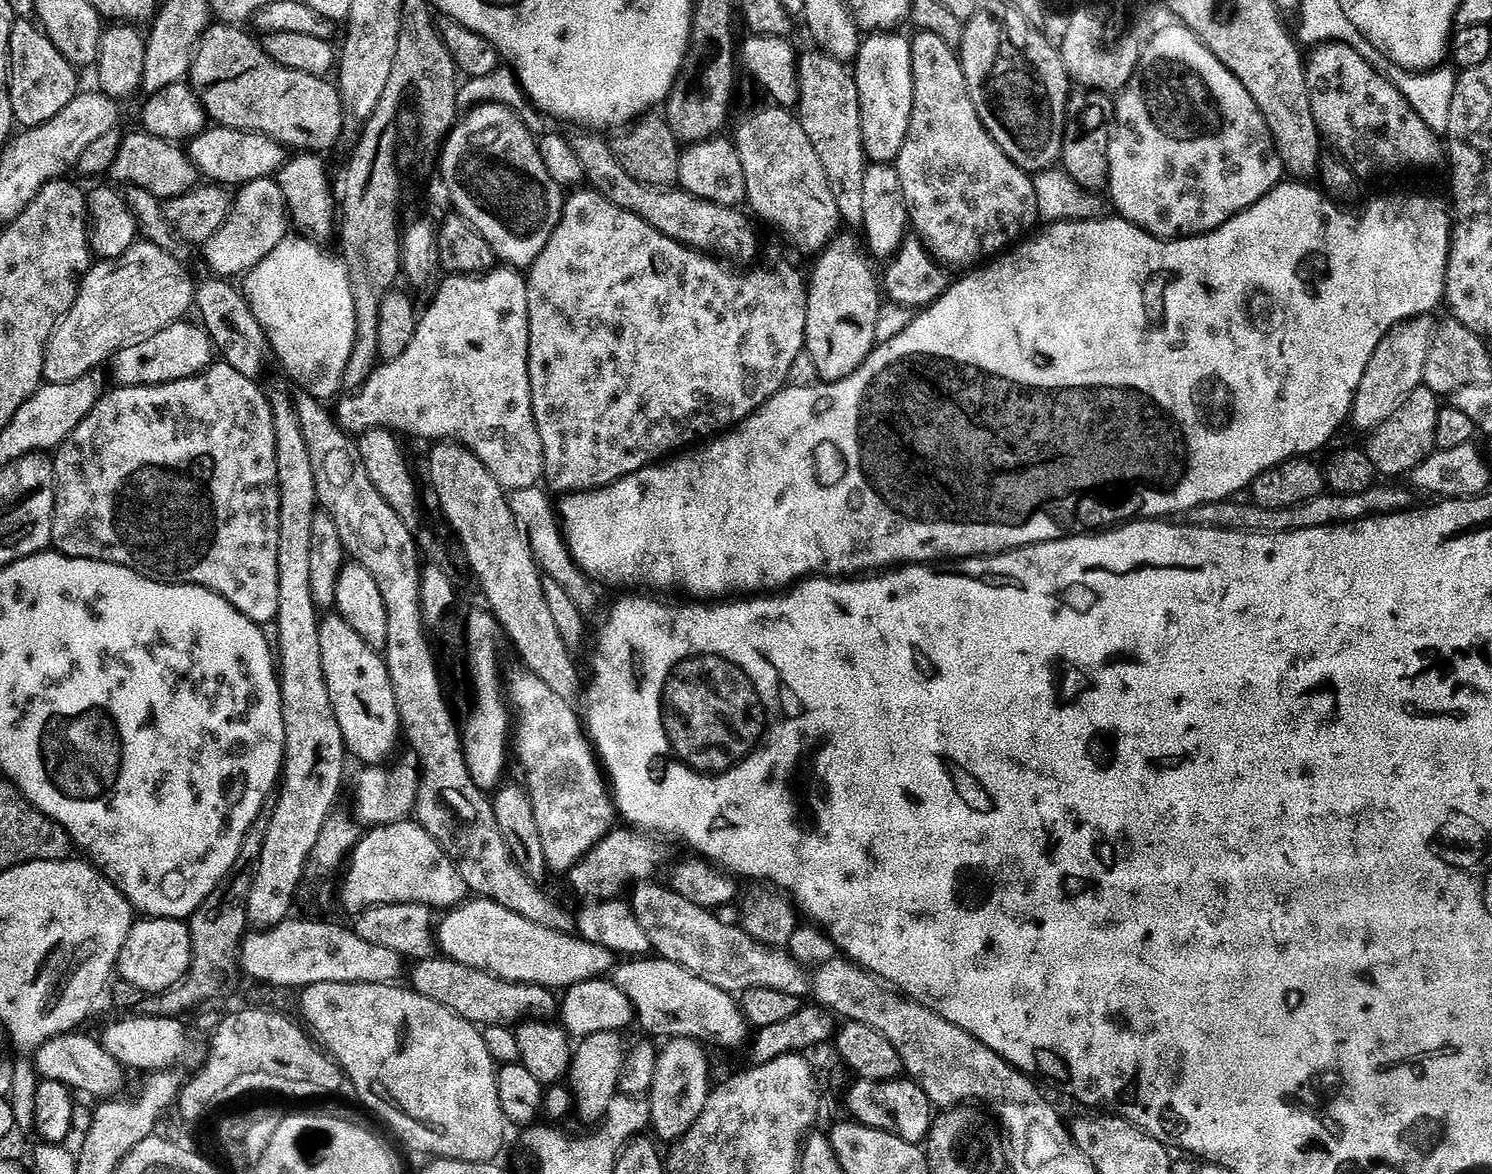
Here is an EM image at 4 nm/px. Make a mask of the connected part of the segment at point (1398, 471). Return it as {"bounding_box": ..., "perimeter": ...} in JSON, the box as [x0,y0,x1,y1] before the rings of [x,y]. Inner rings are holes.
{"bounding_box":[1366,386,1441,477],"perimeter":[[[1421,386],[1414,390],[1414,394],[1410,394],[1410,398],[1406,398],[1406,402],[1402,402],[1401,408],[1394,415],[1386,418],[1382,426],[1371,432],[1367,437],[1366,451],[1381,477],[1407,477],[1430,453],[1436,451],[1434,430],[1438,430],[1438,414],[1441,407],[1441,397]]]}

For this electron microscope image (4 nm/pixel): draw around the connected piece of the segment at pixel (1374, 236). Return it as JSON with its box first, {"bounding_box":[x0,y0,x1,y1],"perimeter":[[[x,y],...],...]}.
{"bounding_box":[558,182,1454,598],"perimeter":[[[1281,182],[1281,183],[1279,183],[1279,184],[1277,184],[1277,185],[1276,185],[1276,187],[1274,187],[1274,188],[1272,188],[1272,189],[1271,189],[1271,190],[1269,190],[1269,192],[1267,192],[1267,194],[1265,194],[1265,196],[1264,196],[1264,197],[1262,197],[1262,198],[1261,198],[1261,199],[1260,199],[1260,201],[1259,201],[1259,202],[1258,202],[1258,203],[1256,203],[1256,204],[1255,204],[1255,206],[1254,206],[1254,207],[1252,207],[1252,208],[1247,208],[1247,209],[1246,209],[1246,210],[1245,210],[1245,211],[1244,211],[1244,212],[1243,212],[1243,213],[1242,213],[1242,214],[1238,214],[1238,215],[1237,215],[1237,216],[1235,216],[1235,217],[1234,217],[1234,218],[1230,218],[1230,222],[1226,222],[1226,223],[1225,223],[1225,224],[1223,224],[1223,226],[1222,226],[1222,227],[1221,227],[1221,228],[1219,228],[1219,229],[1218,229],[1218,230],[1214,230],[1214,231],[1213,231],[1213,232],[1208,232],[1208,233],[1207,233],[1207,234],[1205,234],[1205,236],[1188,236],[1188,237],[1187,237],[1187,238],[1185,238],[1185,239],[1184,239],[1184,240],[1159,240],[1159,238],[1158,238],[1158,237],[1157,237],[1157,236],[1151,236],[1151,235],[1150,235],[1150,233],[1148,233],[1148,232],[1143,232],[1143,230],[1142,230],[1142,229],[1140,229],[1140,228],[1139,228],[1139,227],[1138,227],[1138,226],[1134,226],[1134,225],[1133,225],[1133,224],[1132,224],[1132,223],[1131,223],[1131,222],[1130,222],[1130,221],[1129,221],[1129,220],[1122,220],[1122,219],[1119,219],[1119,218],[1113,218],[1113,220],[1104,220],[1104,219],[1105,219],[1105,218],[1097,218],[1097,219],[1095,219],[1095,220],[1070,220],[1070,221],[1067,221],[1067,222],[1052,222],[1052,223],[1049,223],[1049,224],[1048,224],[1048,225],[1047,225],[1047,227],[1045,227],[1045,228],[1048,228],[1048,229],[1046,229],[1046,230],[1045,230],[1045,232],[1040,232],[1040,231],[1037,231],[1037,232],[1036,232],[1036,233],[1035,233],[1035,234],[1032,234],[1032,235],[1029,235],[1029,236],[1028,236],[1028,237],[1027,237],[1027,239],[1025,239],[1025,240],[1024,240],[1024,241],[1023,241],[1023,242],[1020,242],[1020,243],[1017,243],[1017,244],[1016,244],[1016,245],[1015,245],[1015,247],[1013,247],[1013,248],[1012,248],[1012,249],[1011,249],[1011,250],[1008,250],[1008,251],[1005,251],[1005,252],[1004,252],[1004,253],[1003,253],[1003,254],[1001,254],[1001,255],[999,255],[999,256],[997,256],[997,257],[995,257],[995,259],[993,259],[993,260],[992,260],[992,261],[991,261],[991,262],[988,262],[988,263],[985,263],[985,264],[984,264],[984,265],[983,265],[983,266],[980,266],[980,267],[977,267],[977,268],[976,268],[976,269],[975,269],[975,270],[972,270],[972,271],[969,271],[969,272],[968,272],[968,273],[967,273],[967,274],[964,274],[964,275],[961,275],[961,276],[964,276],[964,277],[962,277],[962,278],[961,278],[961,280],[960,280],[960,281],[958,281],[958,282],[957,282],[957,284],[956,284],[956,281],[955,281],[955,283],[953,283],[953,284],[952,284],[952,285],[951,285],[951,287],[949,287],[949,289],[948,289],[948,291],[947,291],[947,292],[945,292],[945,293],[944,293],[944,295],[943,295],[943,296],[941,296],[941,297],[940,297],[940,299],[939,299],[939,300],[937,300],[937,301],[936,301],[936,303],[934,303],[934,304],[930,304],[930,305],[928,305],[928,307],[927,307],[927,308],[925,308],[925,309],[923,309],[923,311],[921,311],[921,312],[920,312],[920,313],[919,313],[919,315],[917,315],[917,316],[920,316],[920,317],[918,317],[918,318],[917,318],[917,320],[916,320],[916,321],[914,321],[914,322],[913,322],[913,324],[908,324],[908,325],[906,325],[906,326],[905,326],[905,328],[904,328],[904,329],[902,329],[902,330],[901,330],[901,332],[900,332],[900,333],[898,333],[898,334],[897,334],[897,336],[892,336],[892,337],[890,337],[890,338],[889,338],[889,340],[888,340],[888,341],[886,341],[886,342],[885,342],[885,344],[884,344],[884,341],[883,341],[883,342],[880,342],[880,343],[877,343],[877,345],[876,345],[876,347],[875,347],[875,348],[873,348],[873,349],[872,349],[872,353],[871,353],[871,354],[870,354],[870,355],[869,355],[869,356],[868,356],[868,357],[867,357],[867,358],[866,358],[866,362],[862,362],[862,366],[858,366],[858,370],[854,370],[854,374],[850,374],[850,375],[849,375],[849,376],[847,376],[847,377],[846,377],[846,378],[842,378],[842,379],[841,379],[841,380],[839,380],[839,381],[838,381],[838,382],[834,382],[834,383],[833,383],[833,384],[829,384],[829,383],[827,383],[827,382],[817,382],[817,383],[816,383],[816,385],[815,385],[815,386],[813,386],[813,387],[812,387],[812,388],[790,388],[790,387],[787,387],[787,386],[786,386],[786,387],[785,387],[785,388],[784,388],[784,389],[783,389],[783,390],[782,390],[782,391],[781,391],[781,392],[779,392],[779,393],[778,393],[778,394],[774,394],[774,395],[773,395],[773,396],[771,396],[771,397],[770,397],[770,398],[769,398],[769,399],[768,399],[768,400],[767,400],[767,402],[766,402],[766,403],[765,403],[765,404],[763,404],[763,405],[762,405],[762,407],[760,407],[760,408],[759,408],[759,409],[758,409],[758,411],[757,411],[757,412],[755,412],[755,414],[754,414],[754,415],[752,415],[752,416],[748,416],[748,417],[747,417],[747,418],[746,418],[746,419],[744,419],[744,421],[743,421],[743,422],[742,422],[742,423],[740,423],[740,424],[737,424],[737,425],[736,425],[736,427],[735,427],[735,428],[733,428],[733,429],[731,429],[731,430],[729,430],[729,431],[727,431],[727,432],[725,432],[725,433],[723,433],[723,434],[720,434],[720,435],[717,435],[717,436],[716,436],[716,437],[715,437],[715,438],[712,438],[712,439],[709,439],[709,440],[708,440],[708,441],[707,441],[707,442],[704,442],[704,443],[701,443],[701,444],[700,444],[700,445],[699,445],[699,446],[696,446],[696,447],[693,447],[693,448],[692,448],[692,449],[691,449],[691,450],[684,450],[684,451],[681,451],[681,452],[680,452],[680,453],[679,453],[679,454],[676,454],[676,455],[673,455],[673,456],[672,456],[672,457],[671,457],[671,458],[668,458],[668,459],[665,459],[665,460],[664,460],[664,461],[663,461],[663,462],[657,462],[657,463],[654,463],[654,464],[650,464],[650,465],[648,465],[648,467],[647,467],[647,468],[643,468],[643,469],[642,469],[642,470],[638,470],[638,471],[637,471],[637,472],[635,472],[635,473],[634,473],[634,474],[630,474],[630,475],[629,475],[629,476],[627,476],[627,477],[626,477],[626,478],[622,478],[622,479],[621,479],[621,480],[619,480],[619,481],[618,481],[618,482],[614,482],[614,483],[613,483],[613,484],[611,484],[611,485],[610,485],[610,486],[606,486],[606,487],[605,487],[605,488],[596,488],[596,489],[595,489],[595,490],[593,490],[593,491],[592,491],[592,492],[574,492],[574,493],[571,493],[571,494],[568,494],[568,495],[565,495],[565,496],[564,496],[564,497],[563,497],[563,499],[561,499],[561,500],[564,500],[564,501],[562,501],[562,502],[561,502],[561,501],[559,501],[559,504],[558,504],[558,515],[559,515],[559,518],[560,518],[560,522],[561,522],[561,525],[562,525],[562,527],[563,527],[563,530],[564,530],[564,541],[565,541],[565,542],[567,542],[567,544],[568,544],[568,549],[569,549],[569,550],[570,550],[570,554],[571,554],[571,555],[572,555],[572,557],[573,557],[573,558],[574,558],[574,559],[575,559],[575,560],[576,560],[576,564],[577,564],[577,566],[579,566],[579,567],[580,567],[580,569],[581,569],[581,570],[582,570],[582,571],[584,571],[584,575],[585,575],[585,576],[587,576],[587,577],[589,577],[589,578],[591,578],[591,579],[592,579],[592,580],[593,580],[593,581],[596,581],[596,580],[605,580],[605,582],[606,582],[606,583],[608,583],[608,584],[624,584],[624,583],[626,583],[626,582],[628,582],[628,581],[630,581],[630,580],[645,580],[645,582],[646,582],[646,583],[648,583],[648,584],[654,584],[654,585],[655,585],[655,586],[656,586],[656,587],[658,587],[658,588],[681,588],[681,590],[682,590],[682,591],[684,591],[684,592],[690,592],[690,593],[692,593],[692,594],[694,594],[694,595],[696,595],[696,596],[693,596],[693,597],[696,597],[696,598],[724,598],[724,597],[727,597],[727,596],[724,596],[724,595],[726,595],[726,594],[727,594],[727,592],[736,592],[736,591],[740,591],[740,592],[736,592],[736,593],[740,593],[740,594],[760,594],[760,593],[763,593],[763,592],[764,592],[764,591],[765,591],[765,590],[782,590],[782,589],[785,589],[785,588],[786,588],[786,587],[787,587],[787,586],[790,586],[790,585],[792,585],[792,584],[794,584],[794,583],[795,583],[795,582],[796,582],[796,581],[799,581],[799,580],[800,580],[800,579],[801,579],[801,578],[812,578],[812,577],[816,577],[816,578],[848,578],[848,577],[851,577],[851,576],[852,576],[852,575],[853,575],[853,574],[868,574],[868,573],[871,573],[871,572],[872,572],[872,571],[873,571],[873,570],[888,570],[888,569],[891,569],[891,568],[892,568],[892,567],[893,567],[893,566],[907,566],[907,565],[909,565],[909,564],[932,564],[932,563],[933,563],[933,562],[955,562],[955,561],[958,561],[958,560],[967,560],[967,559],[969,559],[969,558],[975,558],[975,557],[978,557],[978,556],[999,556],[999,555],[1000,555],[1000,553],[1001,553],[1001,552],[1010,552],[1010,551],[1012,551],[1012,549],[1014,549],[1014,548],[1029,548],[1029,546],[1031,546],[1031,545],[1032,545],[1032,544],[1045,544],[1045,543],[1046,543],[1046,542],[1050,542],[1050,541],[1051,541],[1051,540],[1064,540],[1064,539],[1065,539],[1065,538],[1067,538],[1067,536],[1070,536],[1070,535],[1073,535],[1073,534],[1092,534],[1092,533],[1095,533],[1095,532],[1096,532],[1096,531],[1097,531],[1097,530],[1104,530],[1104,529],[1107,529],[1107,528],[1108,528],[1108,527],[1109,527],[1109,526],[1120,526],[1120,525],[1123,525],[1123,524],[1124,524],[1124,523],[1125,523],[1125,522],[1135,522],[1135,521],[1137,521],[1137,520],[1154,520],[1154,519],[1157,519],[1157,518],[1176,518],[1176,517],[1179,517],[1179,516],[1176,516],[1176,515],[1178,515],[1178,514],[1179,514],[1179,512],[1184,512],[1184,514],[1188,514],[1188,513],[1191,513],[1191,511],[1192,511],[1192,509],[1194,509],[1194,508],[1197,508],[1197,507],[1198,507],[1198,506],[1199,506],[1199,505],[1200,505],[1200,504],[1209,504],[1209,503],[1210,503],[1210,502],[1218,502],[1218,501],[1219,501],[1219,500],[1230,500],[1230,499],[1233,499],[1233,498],[1236,498],[1236,497],[1239,497],[1239,496],[1240,496],[1240,495],[1241,495],[1241,494],[1240,494],[1240,493],[1239,493],[1239,492],[1240,492],[1240,491],[1242,491],[1242,490],[1243,490],[1243,488],[1244,488],[1244,491],[1245,491],[1245,490],[1248,490],[1248,489],[1251,489],[1251,486],[1252,486],[1252,483],[1254,483],[1254,481],[1255,481],[1255,480],[1257,480],[1257,478],[1258,478],[1258,477],[1259,477],[1259,476],[1261,476],[1261,475],[1262,475],[1262,474],[1263,474],[1263,473],[1264,473],[1264,472],[1265,472],[1265,471],[1266,471],[1266,470],[1270,470],[1270,469],[1271,469],[1271,468],[1273,468],[1273,467],[1274,467],[1274,466],[1278,466],[1278,465],[1279,465],[1279,464],[1281,464],[1281,463],[1282,463],[1282,462],[1286,462],[1286,461],[1287,461],[1287,460],[1294,460],[1294,459],[1297,459],[1297,458],[1308,458],[1308,457],[1311,457],[1311,456],[1312,456],[1312,455],[1313,455],[1313,454],[1312,454],[1312,453],[1311,453],[1311,452],[1316,452],[1316,451],[1318,451],[1318,450],[1319,450],[1319,448],[1324,448],[1324,447],[1325,447],[1325,448],[1324,448],[1324,449],[1327,449],[1327,448],[1328,448],[1328,447],[1329,447],[1329,445],[1331,445],[1331,444],[1332,444],[1332,443],[1333,443],[1333,441],[1332,441],[1332,442],[1331,442],[1331,440],[1332,440],[1332,439],[1334,439],[1334,438],[1335,438],[1335,436],[1336,436],[1336,431],[1338,431],[1338,430],[1339,430],[1339,428],[1340,428],[1340,427],[1342,427],[1342,426],[1343,426],[1343,424],[1346,424],[1346,421],[1347,421],[1347,420],[1348,420],[1348,419],[1349,419],[1349,417],[1351,417],[1351,415],[1352,415],[1352,403],[1353,403],[1353,402],[1354,402],[1354,398],[1355,398],[1355,397],[1356,397],[1356,391],[1357,391],[1357,390],[1358,390],[1358,386],[1362,386],[1362,374],[1366,374],[1366,366],[1370,366],[1370,358],[1374,358],[1374,350],[1378,350],[1378,342],[1382,342],[1382,338],[1383,338],[1383,337],[1384,337],[1384,336],[1385,336],[1385,334],[1386,334],[1386,333],[1387,333],[1387,332],[1389,332],[1389,331],[1391,331],[1391,329],[1392,329],[1392,328],[1396,328],[1396,327],[1398,327],[1398,326],[1399,326],[1399,324],[1403,324],[1403,323],[1404,323],[1404,321],[1406,321],[1406,320],[1415,320],[1415,319],[1416,319],[1416,317],[1417,317],[1417,316],[1426,316],[1426,315],[1429,315],[1429,314],[1432,314],[1432,313],[1435,313],[1435,311],[1434,311],[1434,310],[1435,310],[1435,308],[1436,308],[1436,307],[1438,307],[1438,306],[1439,306],[1439,304],[1440,304],[1440,307],[1441,307],[1441,304],[1442,304],[1442,301],[1443,301],[1443,300],[1444,300],[1444,287],[1445,287],[1445,286],[1446,286],[1446,270],[1447,270],[1447,269],[1448,269],[1448,255],[1449,255],[1449,254],[1450,254],[1450,250],[1451,250],[1451,249],[1452,249],[1452,222],[1453,222],[1453,219],[1454,219],[1454,217],[1453,217],[1453,215],[1452,215],[1452,213],[1451,213],[1451,211],[1450,211],[1450,208],[1449,208],[1449,205],[1448,205],[1448,204],[1447,204],[1447,203],[1445,203],[1445,201],[1444,201],[1444,204],[1443,204],[1443,202],[1442,202],[1442,201],[1440,201],[1440,200],[1439,200],[1439,198],[1438,198],[1438,197],[1436,197],[1436,196],[1423,196],[1423,194],[1422,194],[1422,193],[1420,193],[1420,192],[1392,192],[1392,193],[1390,193],[1390,194],[1389,194],[1389,196],[1376,196],[1376,197],[1374,197],[1374,198],[1373,198],[1373,200],[1372,200],[1372,201],[1370,201],[1370,202],[1369,202],[1369,204],[1368,204],[1368,205],[1366,205],[1366,206],[1365,206],[1365,208],[1364,208],[1364,209],[1362,209],[1362,210],[1361,210],[1361,212],[1360,212],[1360,213],[1358,213],[1358,214],[1357,214],[1357,216],[1355,216],[1355,214],[1354,214],[1354,213],[1352,213],[1352,212],[1343,212],[1343,210],[1342,210],[1342,209],[1340,209],[1340,208],[1343,208],[1343,207],[1341,207],[1341,205],[1340,205],[1340,204],[1339,204],[1339,203],[1337,203],[1337,201],[1335,201],[1335,200],[1333,200],[1333,199],[1331,199],[1331,198],[1329,198],[1329,197],[1328,197],[1328,196],[1327,196],[1327,195],[1325,195],[1325,193],[1324,193],[1324,192],[1323,192],[1323,191],[1321,191],[1321,189],[1320,189],[1320,188],[1319,188],[1319,187],[1316,187],[1316,186],[1313,186],[1313,188],[1311,188],[1311,187],[1312,187],[1312,186],[1313,186],[1313,185],[1312,185],[1312,184],[1311,184],[1311,183],[1308,183],[1308,182]]]}

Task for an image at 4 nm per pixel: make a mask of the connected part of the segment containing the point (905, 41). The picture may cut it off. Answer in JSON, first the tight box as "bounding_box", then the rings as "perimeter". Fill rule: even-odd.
{"bounding_box":[854,31,912,164],"perimeter":[[[895,31],[881,32],[867,37],[854,61],[857,73],[876,72],[876,89],[862,96],[864,110],[864,151],[869,161],[892,164],[906,142],[912,117],[912,67],[910,66],[911,39],[896,36]]]}

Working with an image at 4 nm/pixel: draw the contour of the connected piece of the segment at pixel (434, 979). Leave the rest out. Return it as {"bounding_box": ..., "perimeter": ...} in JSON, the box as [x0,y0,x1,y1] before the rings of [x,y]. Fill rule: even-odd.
{"bounding_box":[410,958,558,1028],"perimeter":[[[447,958],[436,959],[417,960],[411,965],[410,987],[466,1022],[484,1028],[499,1024],[512,1026],[525,1018],[548,1018],[551,1012],[553,1015],[557,1011],[558,1000],[552,997],[555,996],[553,989],[537,984],[511,984],[509,980],[500,980],[489,972],[479,972],[476,968],[464,967]]]}

